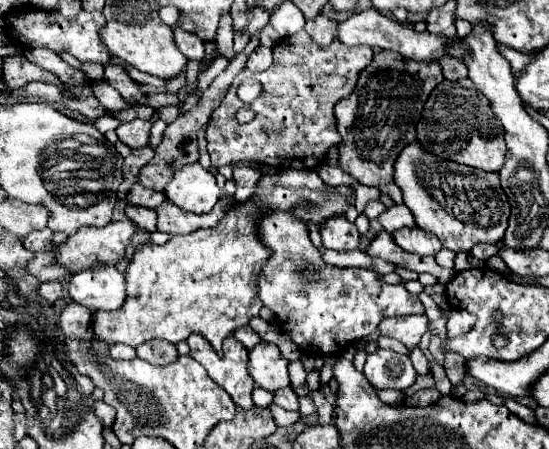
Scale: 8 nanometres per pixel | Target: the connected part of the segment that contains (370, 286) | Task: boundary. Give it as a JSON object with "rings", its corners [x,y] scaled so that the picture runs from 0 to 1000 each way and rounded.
{"rings":[[[492,472],[474,494],[474,530],[477,539],[495,552],[495,588],[485,588],[477,615],[470,624],[470,659],[488,682],[506,717],[510,731],[543,766],[546,780],[568,780],[579,788],[616,788],[619,775],[674,748],[685,739],[696,708],[707,704],[747,704],[747,699],[772,699],[772,682],[761,659],[747,655],[732,633],[710,637],[692,624],[681,601],[663,597],[605,597],[587,579],[587,566],[568,548],[561,530],[561,512],[550,494],[543,494],[528,472]]]}

